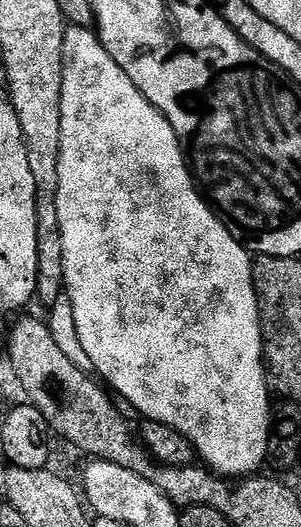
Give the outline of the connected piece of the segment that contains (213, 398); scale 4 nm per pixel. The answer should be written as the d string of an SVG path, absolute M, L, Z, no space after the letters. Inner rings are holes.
M69 26L64 32L64 76L62 77L61 101L62 137L60 141L60 156L58 157L58 225L62 233L64 290L68 296L70 305L74 305L74 326L78 328L78 340L82 343L83 348L86 349L86 354L90 357L90 361L93 362L95 374L119 398L130 401L130 405L134 405L137 416L143 417L145 415L143 417L145 420L153 423L161 423L162 425L170 425L170 429L178 429L178 433L182 433L182 437L186 437L186 441L190 441L190 445L196 450L199 462L207 467L213 475L223 477L229 481L239 481L245 477L255 476L259 472L256 470L262 465L265 466L268 458L268 431L272 428L272 409L274 403L272 399L268 400L270 388L268 385L268 376L264 374L264 338L262 337L262 329L260 328L258 297L254 289L254 281L252 280L253 256L234 238L230 233L230 229L226 229L226 225L222 225L222 221L210 206L207 198L198 190L197 180L190 170L190 164L184 154L184 148L180 146L180 142L170 125L170 121L166 121L166 117L162 117L160 110L154 105L150 105L150 101L146 101L146 97L142 97L142 93L134 85L134 81L130 81L130 77L126 77L126 73L122 73L122 69L114 61L114 57L110 57L110 53L106 53L106 49L100 43L99 34L95 30L86 27Z

